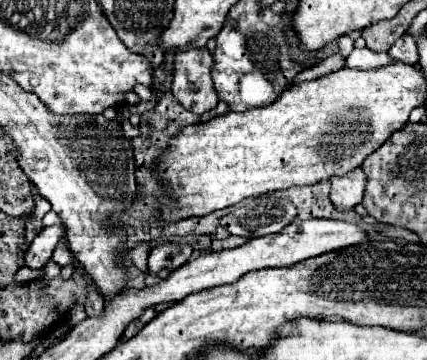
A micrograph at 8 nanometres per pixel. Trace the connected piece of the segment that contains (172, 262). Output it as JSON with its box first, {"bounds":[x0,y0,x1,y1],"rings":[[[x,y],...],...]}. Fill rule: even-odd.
{"bounds":[148,243,192,275],"rings":[[[164,243],[158,245],[150,251],[148,257],[148,267],[150,273],[156,275],[160,269],[178,269],[182,267],[192,255],[192,247],[190,245],[176,245],[176,243]]]}

